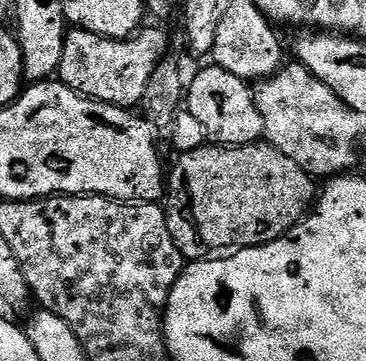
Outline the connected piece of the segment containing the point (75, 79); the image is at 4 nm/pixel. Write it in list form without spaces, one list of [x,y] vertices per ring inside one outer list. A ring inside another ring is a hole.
[[[75,28],[69,29],[62,48],[62,64],[58,71],[59,81],[77,94],[85,98],[93,98],[95,102],[108,102],[112,106],[136,108],[143,100],[143,89],[150,80],[156,65],[169,53],[168,38],[160,30],[141,29],[130,38],[103,38],[94,32],[86,32]]]

